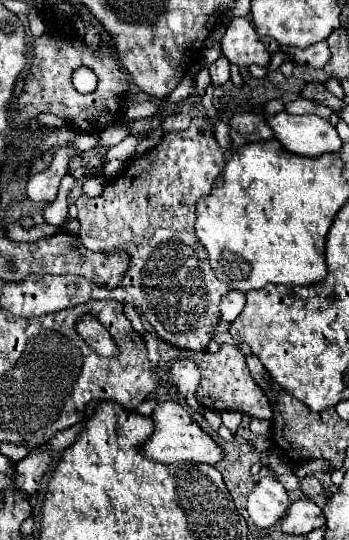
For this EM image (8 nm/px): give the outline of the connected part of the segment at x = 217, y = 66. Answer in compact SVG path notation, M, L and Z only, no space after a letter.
M220 56L216 62L214 62L214 86L222 86L230 80L230 62Z

